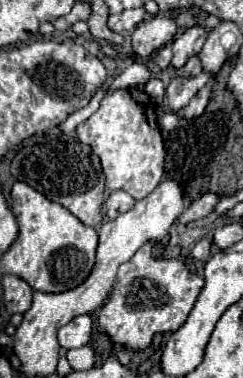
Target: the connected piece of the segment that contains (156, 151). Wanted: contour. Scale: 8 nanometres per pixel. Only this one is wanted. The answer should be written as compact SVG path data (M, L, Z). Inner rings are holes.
M129 87L107 93L101 101L101 107L87 121L77 125L77 137L99 155L105 173L105 185L109 189L127 191L139 201L161 183L167 151L157 127L155 103L145 91Z

